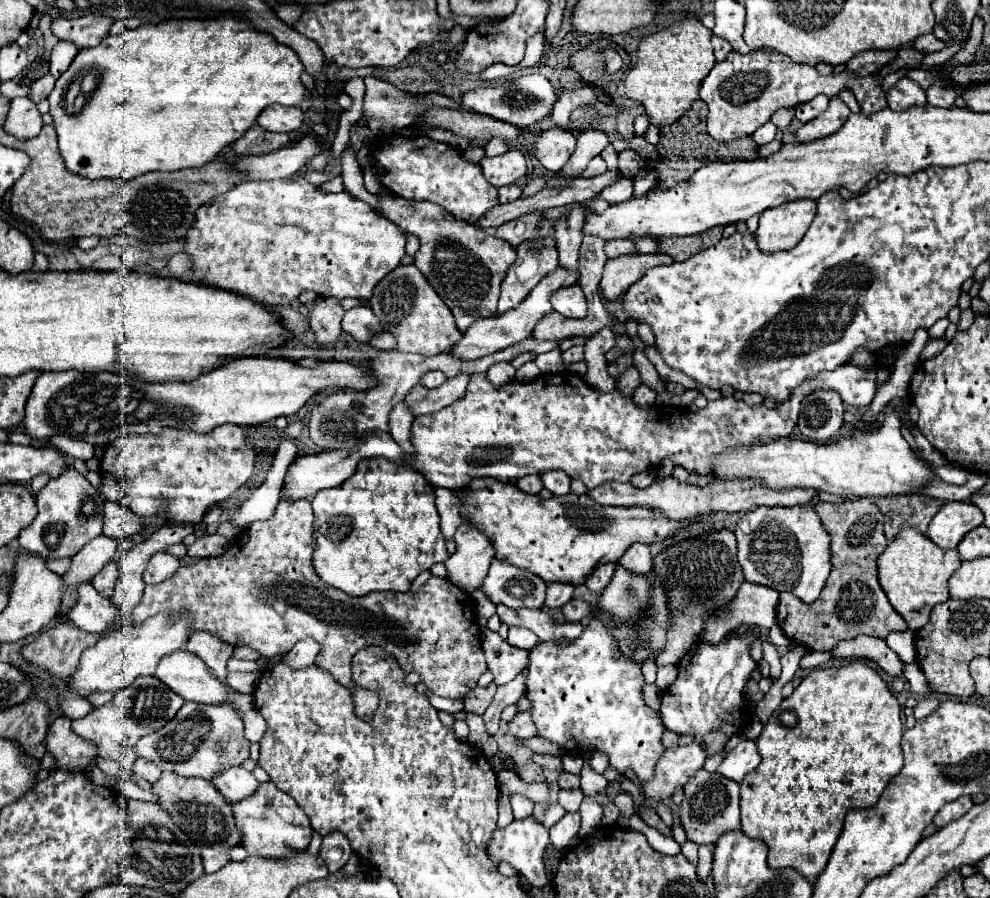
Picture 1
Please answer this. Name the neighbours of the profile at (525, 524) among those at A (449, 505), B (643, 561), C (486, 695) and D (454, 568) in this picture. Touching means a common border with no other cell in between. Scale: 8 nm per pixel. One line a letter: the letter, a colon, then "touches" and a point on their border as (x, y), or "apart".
A: touches (457, 506)
B: touches (630, 546)
C: apart
D: touches (483, 534)

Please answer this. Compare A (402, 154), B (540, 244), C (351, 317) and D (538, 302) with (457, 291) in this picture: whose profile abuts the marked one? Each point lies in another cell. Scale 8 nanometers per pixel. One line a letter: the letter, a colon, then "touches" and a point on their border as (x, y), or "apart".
A: touches (431, 202)
B: touches (502, 280)
C: apart
D: touches (478, 320)

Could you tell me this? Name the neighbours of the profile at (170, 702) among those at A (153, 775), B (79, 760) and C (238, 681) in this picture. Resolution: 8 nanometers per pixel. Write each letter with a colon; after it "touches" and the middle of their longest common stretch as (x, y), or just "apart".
A: touches (134, 763)
B: touches (84, 738)
C: apart

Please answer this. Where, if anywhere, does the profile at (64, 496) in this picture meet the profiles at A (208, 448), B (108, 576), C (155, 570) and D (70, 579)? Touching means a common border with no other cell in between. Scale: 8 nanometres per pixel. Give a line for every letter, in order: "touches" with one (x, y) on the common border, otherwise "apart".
A: touches (101, 495)
B: apart
C: apart
D: touches (86, 544)

